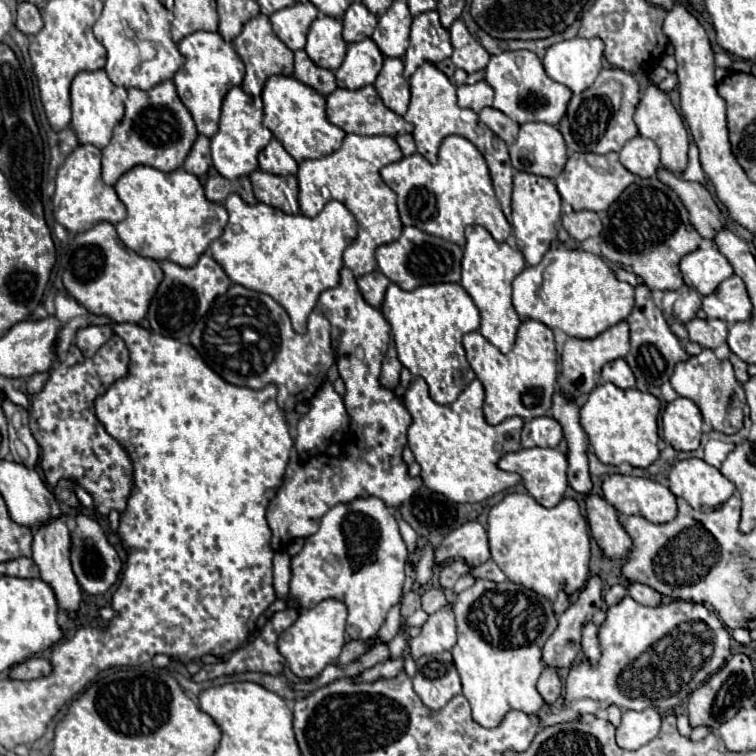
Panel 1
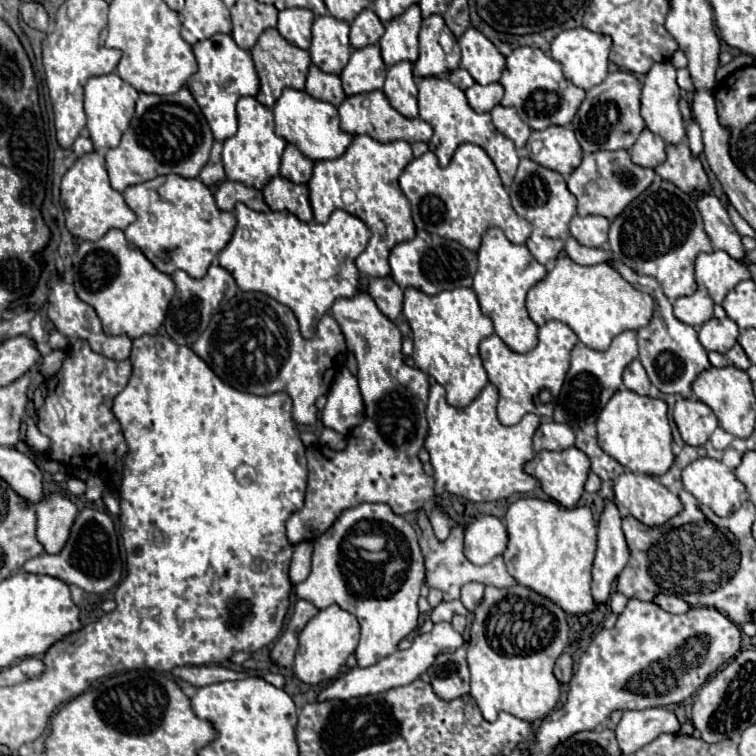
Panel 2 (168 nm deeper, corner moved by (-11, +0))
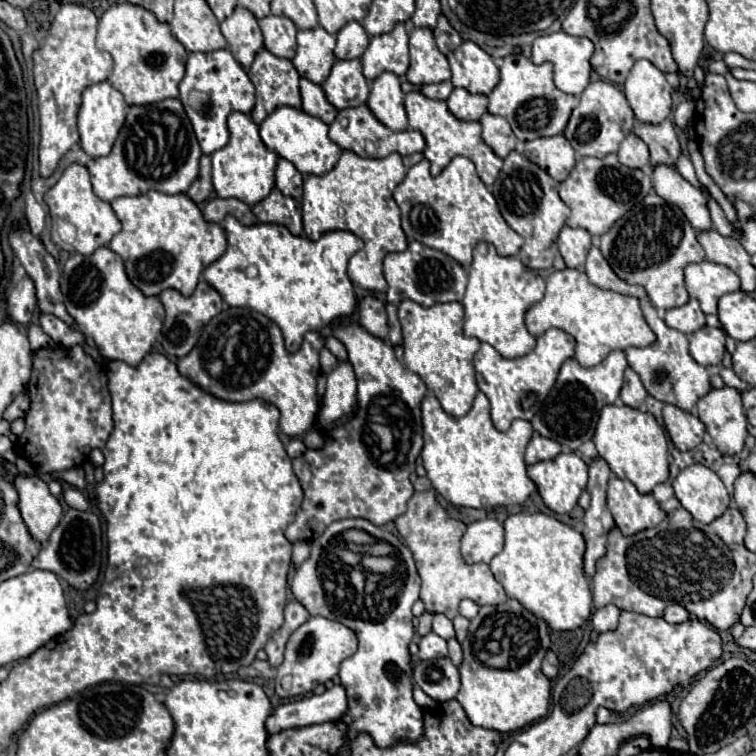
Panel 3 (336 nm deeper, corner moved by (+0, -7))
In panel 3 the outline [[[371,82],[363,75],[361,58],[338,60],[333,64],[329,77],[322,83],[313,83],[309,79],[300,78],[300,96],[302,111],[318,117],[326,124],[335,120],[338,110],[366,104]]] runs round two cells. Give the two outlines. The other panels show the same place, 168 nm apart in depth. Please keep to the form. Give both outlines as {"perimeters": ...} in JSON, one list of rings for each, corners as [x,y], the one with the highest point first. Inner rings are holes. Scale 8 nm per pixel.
{"perimeters":[[[[361,58],[338,60],[322,83],[325,96],[337,110],[366,104],[371,82],[363,75]]],[[[300,78],[300,96],[302,100],[302,111],[318,117],[326,124],[335,120],[338,110],[329,103],[322,85],[313,83],[309,79]]]]}

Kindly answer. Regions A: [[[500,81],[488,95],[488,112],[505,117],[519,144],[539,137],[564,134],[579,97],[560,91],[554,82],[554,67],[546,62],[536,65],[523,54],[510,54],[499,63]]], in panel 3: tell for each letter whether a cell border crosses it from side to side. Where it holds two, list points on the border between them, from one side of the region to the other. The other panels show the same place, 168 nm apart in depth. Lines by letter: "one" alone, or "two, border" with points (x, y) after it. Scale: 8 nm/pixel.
A: one

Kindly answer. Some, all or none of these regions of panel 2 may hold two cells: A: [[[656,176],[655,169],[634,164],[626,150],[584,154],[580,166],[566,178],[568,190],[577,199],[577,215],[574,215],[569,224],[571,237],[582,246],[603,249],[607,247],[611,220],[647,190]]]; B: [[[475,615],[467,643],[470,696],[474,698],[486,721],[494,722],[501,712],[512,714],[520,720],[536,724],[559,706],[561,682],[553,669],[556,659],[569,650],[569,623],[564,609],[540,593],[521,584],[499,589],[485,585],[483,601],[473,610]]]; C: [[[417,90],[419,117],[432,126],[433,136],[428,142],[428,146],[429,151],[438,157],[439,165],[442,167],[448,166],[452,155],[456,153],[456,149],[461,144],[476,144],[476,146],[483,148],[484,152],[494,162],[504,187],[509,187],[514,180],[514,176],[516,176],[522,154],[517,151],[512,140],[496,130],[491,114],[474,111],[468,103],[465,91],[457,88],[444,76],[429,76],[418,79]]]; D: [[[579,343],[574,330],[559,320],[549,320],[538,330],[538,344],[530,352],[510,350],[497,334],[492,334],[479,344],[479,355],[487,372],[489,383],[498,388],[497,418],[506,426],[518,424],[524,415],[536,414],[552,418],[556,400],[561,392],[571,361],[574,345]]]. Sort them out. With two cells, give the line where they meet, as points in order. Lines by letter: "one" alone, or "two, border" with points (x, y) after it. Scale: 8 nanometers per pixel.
A: two, border (577, 215), (601, 215), (610, 221)
B: one
C: one
D: one

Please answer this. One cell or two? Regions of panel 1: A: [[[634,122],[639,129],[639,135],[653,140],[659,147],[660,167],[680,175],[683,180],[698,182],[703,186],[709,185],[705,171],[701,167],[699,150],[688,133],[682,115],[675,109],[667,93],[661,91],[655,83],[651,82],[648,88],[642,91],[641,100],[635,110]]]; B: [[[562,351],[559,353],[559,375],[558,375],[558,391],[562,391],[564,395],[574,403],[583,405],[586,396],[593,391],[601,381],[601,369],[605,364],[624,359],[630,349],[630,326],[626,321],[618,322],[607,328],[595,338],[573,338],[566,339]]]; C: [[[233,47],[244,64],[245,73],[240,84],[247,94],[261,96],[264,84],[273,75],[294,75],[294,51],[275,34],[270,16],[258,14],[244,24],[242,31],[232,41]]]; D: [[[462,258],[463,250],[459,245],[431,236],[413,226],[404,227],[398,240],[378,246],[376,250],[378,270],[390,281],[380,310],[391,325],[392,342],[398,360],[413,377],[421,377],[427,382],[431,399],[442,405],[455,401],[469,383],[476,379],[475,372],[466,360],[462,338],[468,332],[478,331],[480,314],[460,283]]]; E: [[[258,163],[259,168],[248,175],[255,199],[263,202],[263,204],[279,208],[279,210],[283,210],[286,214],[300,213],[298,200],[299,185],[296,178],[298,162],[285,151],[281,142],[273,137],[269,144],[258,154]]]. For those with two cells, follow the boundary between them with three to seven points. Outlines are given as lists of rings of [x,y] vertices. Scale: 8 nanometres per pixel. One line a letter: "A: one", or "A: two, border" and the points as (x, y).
A: two, border (691, 138), (687, 151), (687, 165), (682, 171), (682, 175)
B: one
C: one
D: two, border (390, 283), (394, 282), (401, 288), (408, 290), (426, 283), (442, 281), (459, 283)
E: two, border (257, 169), (276, 174), (291, 173), (295, 175)

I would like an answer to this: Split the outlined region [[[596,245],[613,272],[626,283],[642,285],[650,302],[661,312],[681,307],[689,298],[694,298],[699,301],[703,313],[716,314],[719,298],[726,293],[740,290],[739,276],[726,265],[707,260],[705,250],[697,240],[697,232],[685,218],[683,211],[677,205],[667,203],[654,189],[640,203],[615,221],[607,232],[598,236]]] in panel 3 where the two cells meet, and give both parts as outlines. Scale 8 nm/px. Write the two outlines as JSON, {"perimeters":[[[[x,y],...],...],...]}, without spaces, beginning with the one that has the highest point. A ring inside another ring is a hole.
{"perimeters":[[[[654,189],[615,221],[607,232],[598,236],[596,245],[613,272],[626,283],[642,285],[650,302],[661,312],[687,303],[690,296],[685,288],[683,270],[690,263],[707,259],[697,240],[697,232],[683,211],[667,203]]],[[[713,261],[690,263],[683,270],[685,288],[690,298],[697,299],[705,314],[718,312],[722,295],[740,290],[740,280],[729,267]]]]}

